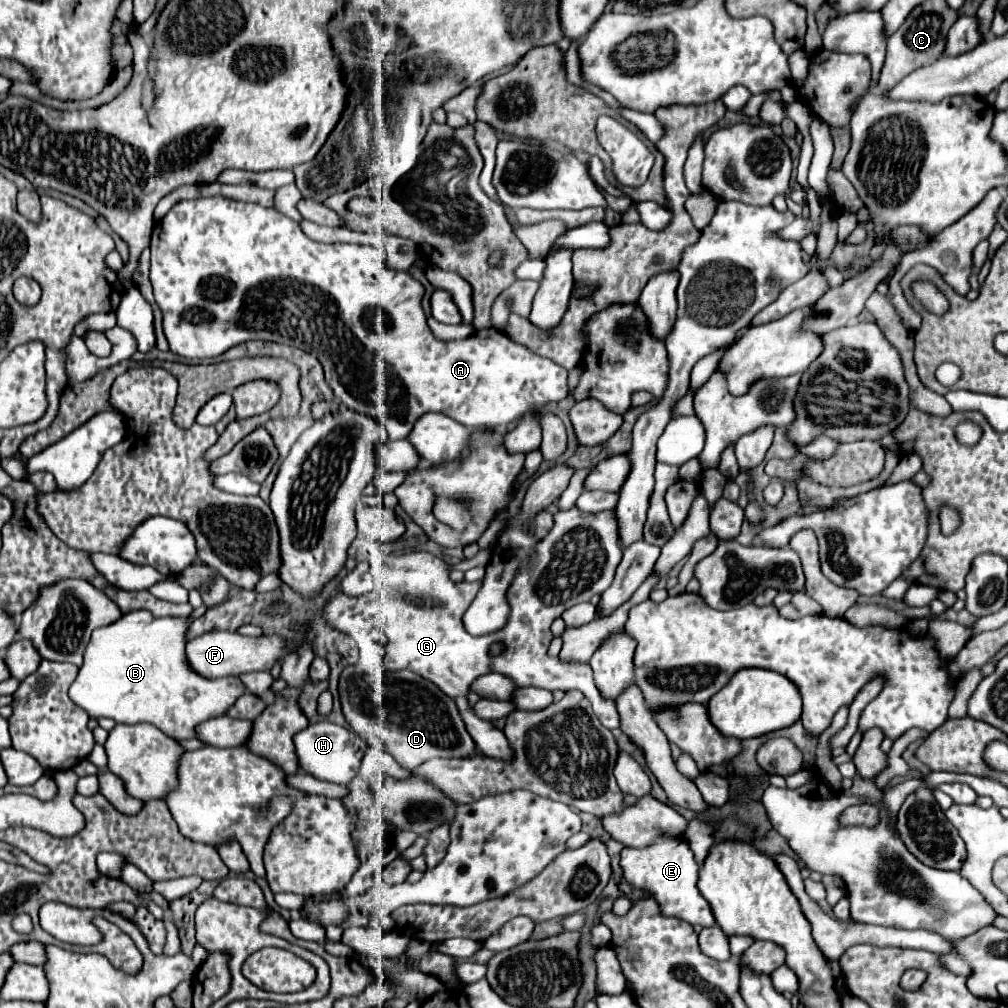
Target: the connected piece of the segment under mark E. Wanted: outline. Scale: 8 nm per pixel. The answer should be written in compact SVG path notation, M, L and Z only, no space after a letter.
M665 836L653 840L653 844L643 848L623 848L621 850L621 868L625 880L639 890L649 892L653 898L657 898L657 904L661 906L661 912L667 916L681 918L689 924L699 926L715 926L715 918L711 914L709 902L699 894L697 890L697 872L699 864L695 860L693 850L685 842L685 836Z

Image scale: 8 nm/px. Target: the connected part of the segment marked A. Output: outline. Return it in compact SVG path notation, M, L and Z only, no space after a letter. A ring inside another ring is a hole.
M223 196L177 202L177 206L173 206L173 210L169 210L169 214L165 214L165 218L161 218L161 222L157 222L153 228L151 284L153 284L155 302L163 310L163 330L169 340L171 352L185 356L185 358L215 358L215 356L227 352L231 346L237 346L237 344L249 342L249 340L269 340L269 342L279 342L279 344L287 344L287 346L297 346L301 350L311 350L317 356L317 360L323 364L325 382L331 386L335 398L339 398L347 408L351 408L355 412L377 418L385 426L389 440L407 438L413 424L427 412L441 412L449 418L455 418L469 430L489 430L491 432L499 426L507 426L509 422L513 422L525 414L537 412L541 406L545 406L549 402L559 402L569 394L565 368L561 368L555 362L551 362L549 358L541 358L541 356L533 354L529 348L509 340L497 328L479 330L465 340L451 340L451 342L437 340L427 326L427 318L425 318L425 312L421 306L425 286L419 280L415 280L409 272L391 270L387 266L387 256L385 256L383 248L361 246L361 244L315 242L305 236L305 232L301 230L301 226L295 220L287 218L285 214L281 214L273 208L265 208L259 204L237 202L237 200L229 200Z

